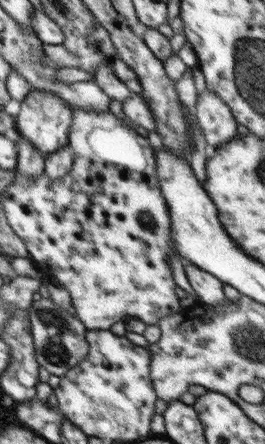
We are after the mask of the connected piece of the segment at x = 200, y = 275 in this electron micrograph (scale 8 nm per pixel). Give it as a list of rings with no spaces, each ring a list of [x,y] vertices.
[[[187,262],[184,271],[199,298],[198,303],[215,306],[225,302],[224,283],[218,278],[189,262]]]

